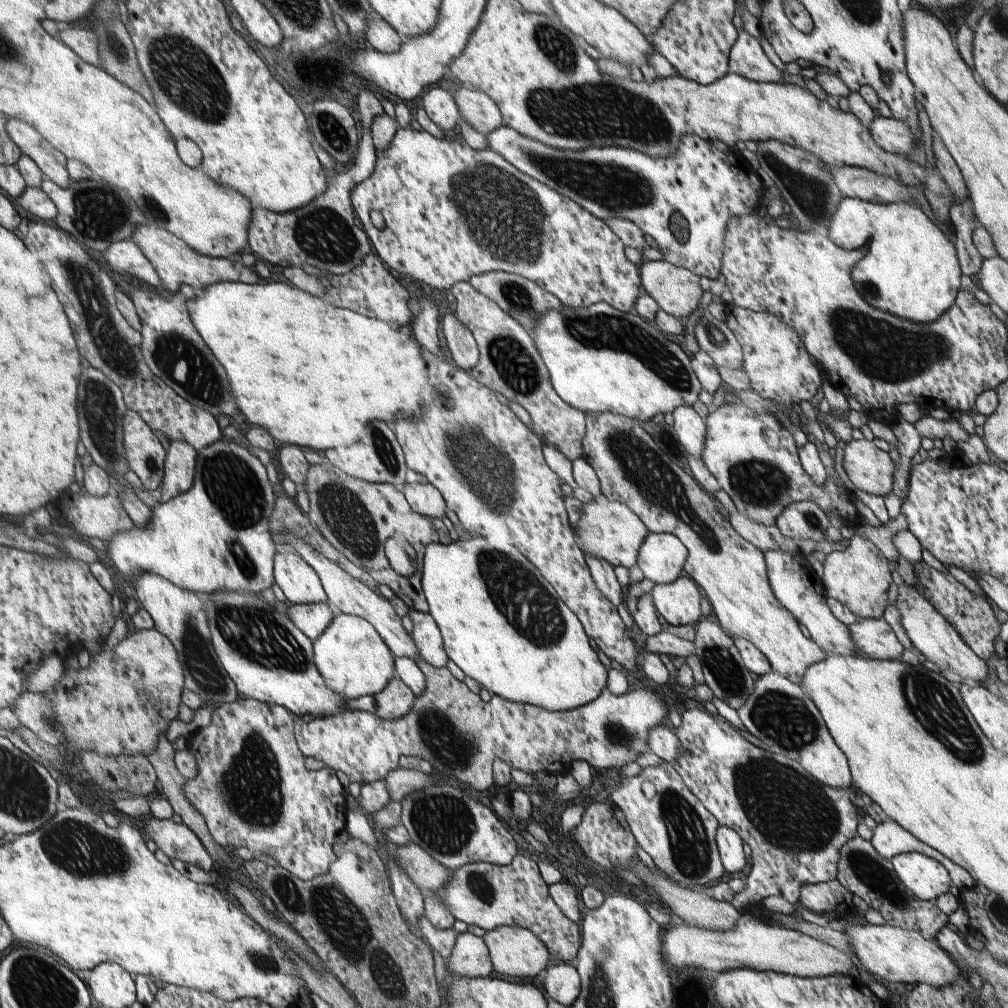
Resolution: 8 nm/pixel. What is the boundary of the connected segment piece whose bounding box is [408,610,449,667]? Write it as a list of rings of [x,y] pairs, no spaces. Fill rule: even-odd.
[[[410,610],[414,632],[413,639],[420,649],[423,660],[434,667],[446,667],[448,655],[443,643],[443,636],[438,623],[430,613]]]

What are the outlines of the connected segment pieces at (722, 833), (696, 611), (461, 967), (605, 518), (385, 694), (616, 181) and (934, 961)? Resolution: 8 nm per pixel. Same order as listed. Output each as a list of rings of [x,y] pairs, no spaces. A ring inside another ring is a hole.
[[[721,825],[716,834],[716,841],[722,864],[725,865],[727,872],[740,872],[746,866],[741,835],[735,829]]]
[[[686,574],[680,575],[673,583],[656,583],[651,590],[653,603],[660,618],[674,627],[695,626],[700,622],[700,588],[697,581]]]
[[[460,933],[457,936],[457,941],[452,950],[452,954],[447,960],[442,961],[441,974],[445,981],[446,976],[450,975],[460,975],[461,977],[487,977],[492,974],[493,962],[491,961],[491,956],[489,955],[488,947],[484,942],[482,937],[476,936],[473,933]]]
[[[600,494],[590,504],[583,503],[580,522],[575,527],[578,542],[585,556],[604,559],[614,566],[625,566],[628,569],[637,564],[637,556],[650,532],[644,521],[628,505],[610,500]]]
[[[396,675],[384,690],[374,695],[374,704],[378,716],[393,721],[406,716],[416,704],[416,698],[412,690]]]
[[[506,124],[495,128],[485,137],[488,146],[500,153],[514,168],[574,200],[600,220],[624,219],[638,225],[646,238],[664,255],[664,260],[690,269],[699,277],[717,278],[724,258],[729,220],[752,215],[759,204],[754,176],[750,178],[744,168],[736,166],[734,151],[722,152],[711,141],[698,135],[686,133],[673,155],[659,157],[626,147],[588,147],[577,151],[555,149]]]
[[[868,923],[866,926],[850,926],[843,933],[850,937],[853,944],[856,964],[886,982],[904,982],[906,985],[926,983],[943,989],[952,985],[961,975],[967,976],[936,940],[928,940],[916,931],[888,924],[875,926]]]

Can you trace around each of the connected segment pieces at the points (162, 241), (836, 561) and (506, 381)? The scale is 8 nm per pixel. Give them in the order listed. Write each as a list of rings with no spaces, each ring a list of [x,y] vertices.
[[[152,224],[138,225],[130,239],[134,239],[138,243],[146,258],[149,258],[149,261],[155,266],[156,272],[161,278],[162,287],[174,294],[179,291],[182,285],[190,285],[200,292],[211,284],[221,282],[248,283],[251,285],[263,282],[256,270],[252,270],[252,268],[240,264],[236,260],[230,260],[228,257],[218,258],[197,253],[193,248],[190,248],[190,245],[186,244],[186,241],[174,236],[174,233]]]
[[[858,534],[847,543],[846,550],[833,551],[824,560],[821,582],[825,593],[847,606],[860,620],[882,618],[888,604],[888,588],[893,582],[891,564],[872,541]]]
[[[469,282],[456,283],[450,290],[457,304],[454,315],[473,332],[480,346],[481,358],[472,368],[474,378],[503,398],[522,405],[533,420],[534,431],[547,445],[558,448],[572,462],[582,458],[588,431],[586,414],[568,404],[553,387],[549,369],[532,334]]]

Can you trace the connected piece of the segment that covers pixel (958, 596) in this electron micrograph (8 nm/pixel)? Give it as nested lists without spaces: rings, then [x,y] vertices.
[[[920,561],[913,568],[914,576],[918,582],[914,587],[930,604],[959,632],[962,640],[982,659],[987,661],[992,654],[1001,651],[999,640],[1000,622],[995,615],[995,610],[986,595],[974,594],[964,584],[960,583],[950,573],[942,573],[930,567],[925,561]]]

